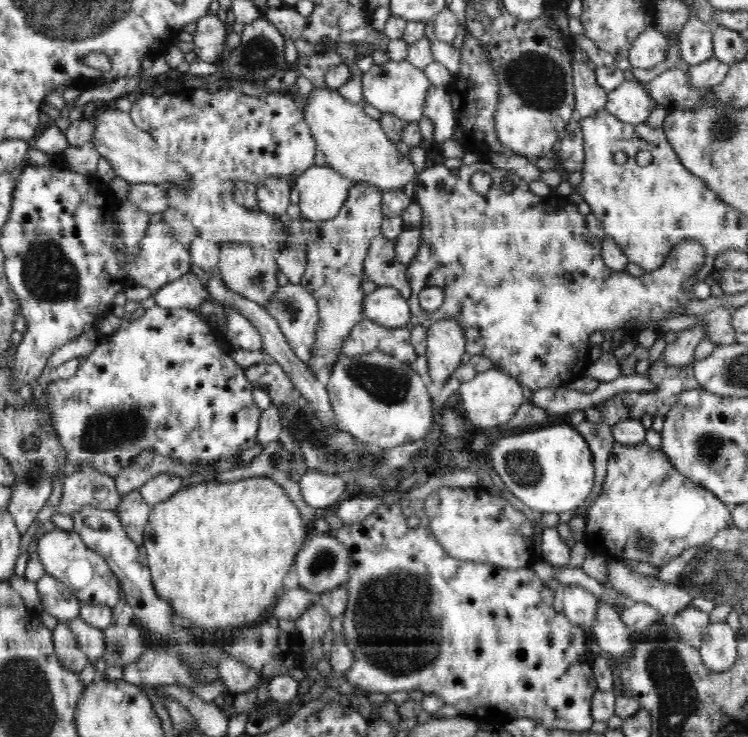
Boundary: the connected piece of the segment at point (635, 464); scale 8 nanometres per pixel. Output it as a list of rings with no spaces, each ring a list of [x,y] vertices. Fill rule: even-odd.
[[[646,442],[632,446],[615,443],[608,458],[608,470],[601,492],[592,498],[591,504],[586,508],[584,541],[590,552],[595,554],[648,562],[662,567],[684,550],[700,546],[714,538],[720,530],[732,526],[730,507],[710,490],[696,485],[680,473],[660,449],[650,447]],[[640,538],[651,540],[651,547],[644,551],[638,545]]]

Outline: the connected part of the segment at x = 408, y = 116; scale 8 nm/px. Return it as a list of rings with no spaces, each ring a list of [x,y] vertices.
[[[392,61],[372,67],[362,75],[363,102],[371,104],[381,113],[394,113],[398,118],[409,122],[423,117],[426,93],[431,86],[424,69],[414,66],[410,61]]]

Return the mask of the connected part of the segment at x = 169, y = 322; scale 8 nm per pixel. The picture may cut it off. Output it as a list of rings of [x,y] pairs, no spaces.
[[[155,305],[145,310],[145,314],[137,319],[129,320],[110,336],[110,340],[105,344],[98,344],[96,349],[86,356],[86,360],[79,365],[73,377],[60,379],[54,377],[54,381],[45,387],[45,394],[40,394],[47,402],[47,409],[51,414],[51,425],[59,438],[59,444],[67,456],[69,471],[80,470],[82,468],[92,468],[95,472],[104,476],[116,479],[125,469],[128,468],[130,460],[134,456],[140,456],[144,450],[154,450],[156,454],[170,456],[174,460],[180,460],[182,464],[196,464],[197,462],[211,462],[228,458],[232,454],[244,452],[256,444],[256,434],[260,424],[260,414],[262,410],[252,399],[253,384],[246,378],[245,371],[232,358],[229,345],[223,337],[223,331],[218,328],[208,315],[202,315],[200,311],[193,308],[182,307],[181,309],[166,309]]]

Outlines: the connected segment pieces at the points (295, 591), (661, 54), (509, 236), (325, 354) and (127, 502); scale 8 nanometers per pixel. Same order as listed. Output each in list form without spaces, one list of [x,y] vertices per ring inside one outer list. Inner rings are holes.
[[[291,584],[286,592],[278,597],[277,605],[274,606],[272,614],[277,619],[295,621],[316,602],[318,602],[318,594]]]
[[[651,26],[636,37],[629,50],[629,62],[636,68],[652,68],[666,60],[667,46],[667,37]]]
[[[486,159],[470,165],[462,164],[457,169],[448,169],[443,163],[424,167],[415,181],[413,198],[423,211],[419,226],[423,240],[414,261],[407,265],[407,280],[412,289],[407,298],[411,314],[418,317],[420,324],[425,320],[433,322],[453,316],[465,329],[466,353],[484,354],[498,369],[514,376],[522,386],[528,386],[532,391],[560,387],[584,377],[591,363],[588,338],[594,332],[605,335],[610,330],[622,328],[631,333],[631,340],[636,341],[636,330],[644,330],[644,322],[685,316],[688,306],[697,300],[693,292],[684,293],[682,290],[684,281],[694,275],[705,261],[706,250],[698,243],[686,241],[678,245],[660,269],[635,278],[625,270],[614,271],[606,266],[601,256],[602,240],[588,228],[578,226],[578,216],[576,222],[568,216],[568,204],[575,204],[570,196],[553,192],[547,196],[532,193],[529,181],[520,175],[508,176],[508,171],[495,167]],[[476,172],[491,176],[492,185],[486,194],[478,194],[472,189],[470,178]],[[508,179],[514,188],[506,193],[502,183]],[[428,286],[436,286],[444,293],[442,305],[433,312],[424,311],[418,303],[418,294]],[[632,320],[640,326],[632,328]]]
[[[353,184],[350,188],[350,192],[348,195],[348,199],[346,200],[345,206],[342,206],[342,210],[340,210],[339,214],[332,218],[330,221],[310,221],[305,220],[303,223],[300,221],[293,222],[293,220],[289,220],[289,218],[285,218],[285,224],[286,224],[286,230],[289,230],[289,238],[287,238],[287,247],[295,248],[299,247],[301,245],[306,245],[306,256],[307,256],[307,268],[306,273],[304,274],[304,277],[301,279],[300,284],[302,286],[305,286],[306,289],[310,291],[310,294],[315,298],[317,307],[318,307],[318,316],[319,316],[319,325],[318,328],[315,330],[315,342],[314,346],[312,347],[311,352],[311,358],[306,359],[304,361],[304,364],[307,365],[308,372],[312,374],[312,376],[317,376],[319,373],[322,372],[328,372],[332,373],[332,368],[336,364],[338,360],[341,358],[341,349],[342,346],[345,345],[346,340],[349,338],[350,334],[353,333],[353,328],[355,325],[360,322],[365,314],[365,296],[367,295],[362,291],[362,282],[365,280],[365,258],[366,254],[368,254],[368,251],[370,249],[370,246],[373,243],[373,239],[377,238],[378,236],[381,236],[381,225],[382,221],[385,218],[384,214],[382,213],[382,198],[383,193],[380,192],[378,189],[375,188],[375,186],[372,185],[366,185],[366,184]]]
[[[130,490],[130,494],[124,494],[117,508],[124,532],[139,549],[142,549],[145,526],[149,524],[152,508],[153,505],[144,502],[139,490]]]

